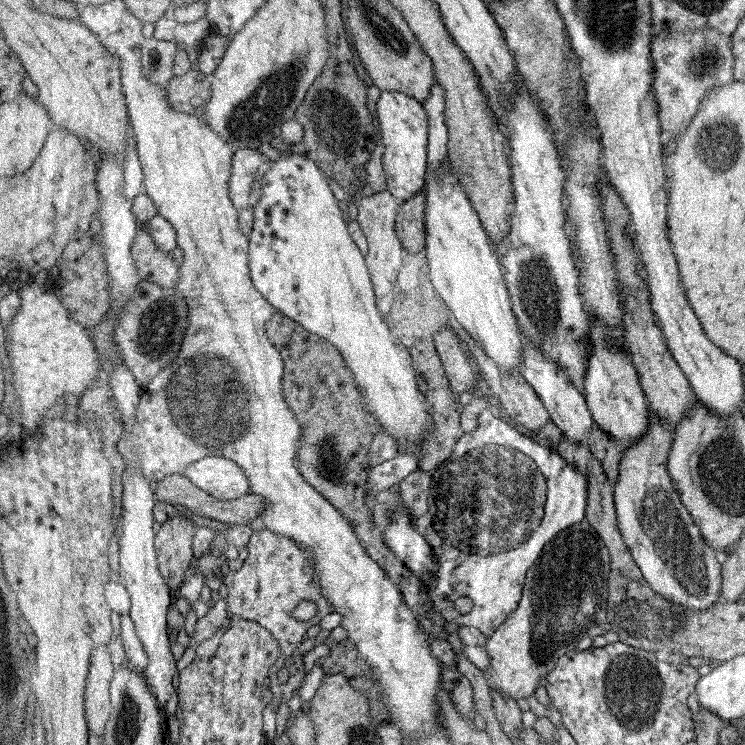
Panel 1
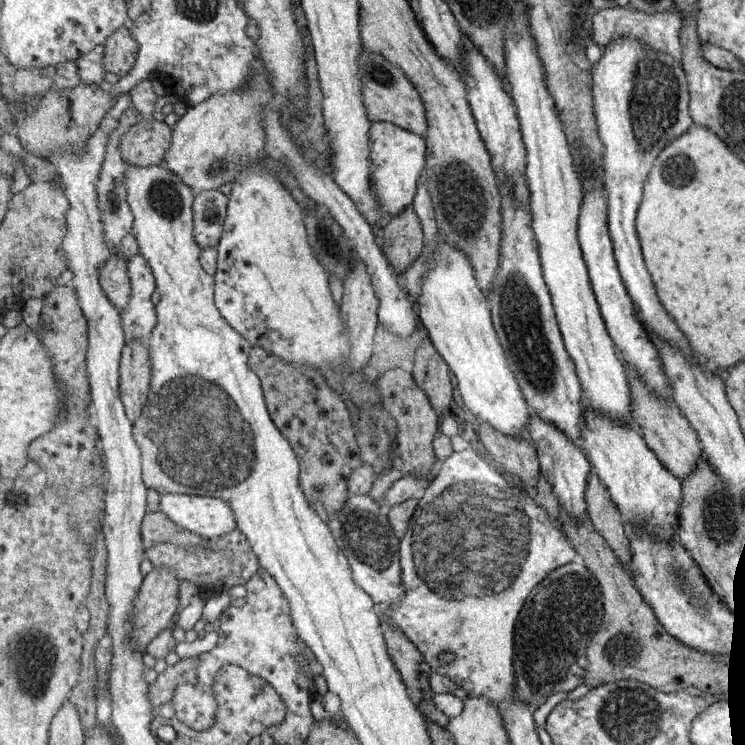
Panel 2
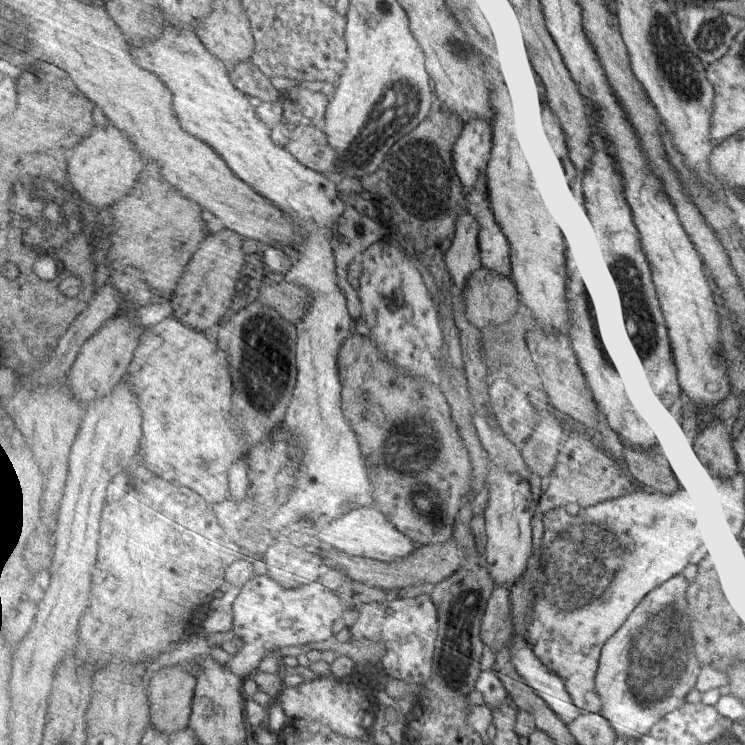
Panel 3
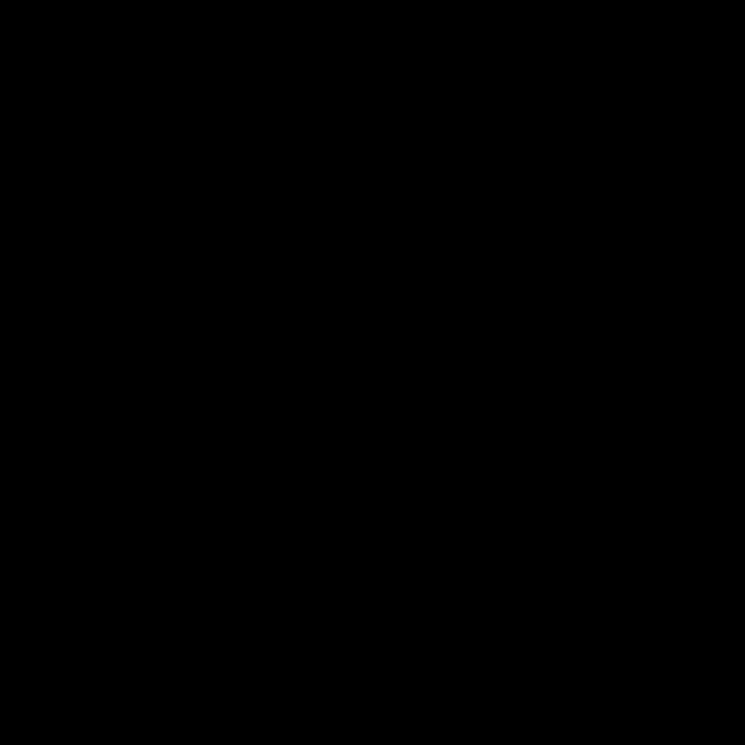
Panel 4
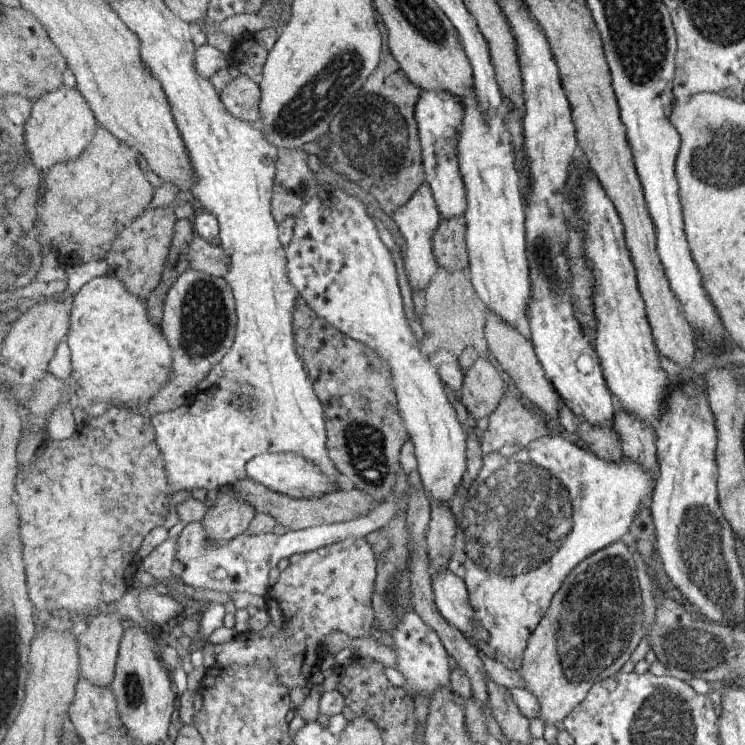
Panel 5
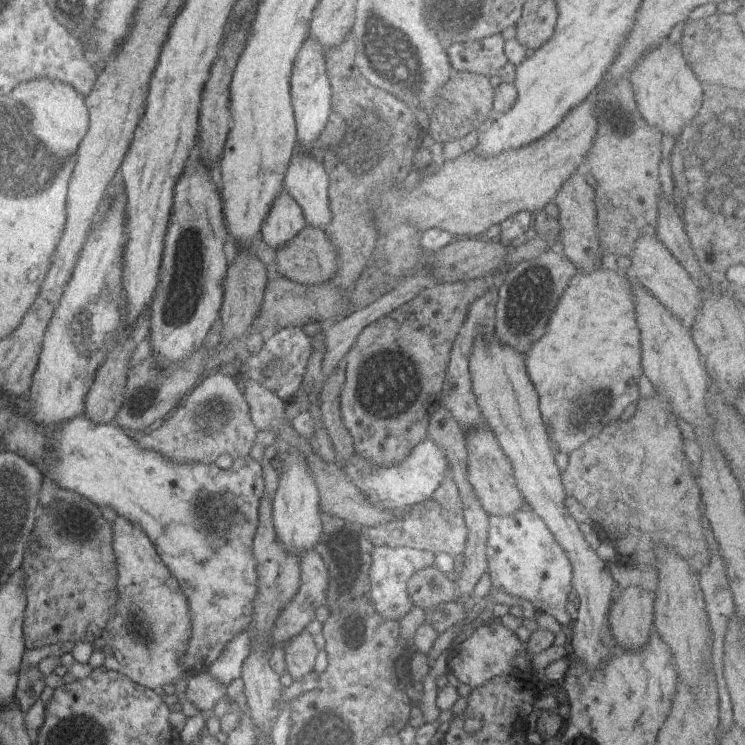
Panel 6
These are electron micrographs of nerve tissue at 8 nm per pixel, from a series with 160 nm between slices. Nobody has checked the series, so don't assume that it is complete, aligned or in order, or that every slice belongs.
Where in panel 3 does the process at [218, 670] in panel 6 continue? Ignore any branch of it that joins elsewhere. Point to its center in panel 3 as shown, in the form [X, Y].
[544, 681]

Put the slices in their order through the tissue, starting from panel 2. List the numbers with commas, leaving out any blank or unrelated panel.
2, 1, 5, 3, 6

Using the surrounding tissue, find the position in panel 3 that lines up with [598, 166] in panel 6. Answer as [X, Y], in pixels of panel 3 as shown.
[198, 211]

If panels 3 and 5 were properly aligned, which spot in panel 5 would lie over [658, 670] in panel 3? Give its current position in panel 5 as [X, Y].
[604, 633]

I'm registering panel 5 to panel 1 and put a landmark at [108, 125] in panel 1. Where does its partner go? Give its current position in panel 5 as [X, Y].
[148, 127]

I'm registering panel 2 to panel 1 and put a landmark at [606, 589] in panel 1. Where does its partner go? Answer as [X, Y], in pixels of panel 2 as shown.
[611, 625]

